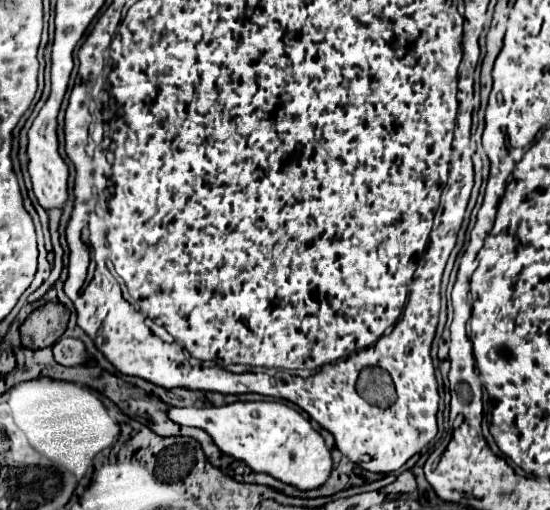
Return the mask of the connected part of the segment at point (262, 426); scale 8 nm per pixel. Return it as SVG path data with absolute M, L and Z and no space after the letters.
M236 401L222 407L190 407L168 411L168 417L178 425L204 429L222 453L242 459L252 471L268 473L282 483L296 485L302 491L320 487L332 469L332 457L324 439L312 429L296 409L278 401Z

